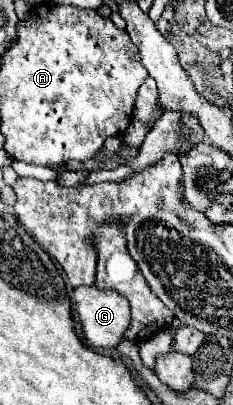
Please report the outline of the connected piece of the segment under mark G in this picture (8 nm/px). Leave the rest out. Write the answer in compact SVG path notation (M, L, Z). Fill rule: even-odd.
M91 285L91 287L77 287L73 291L73 303L81 323L85 345L93 349L113 349L123 339L123 331L129 327L131 319L129 303L125 297L121 297L111 289L97 289L95 285Z

